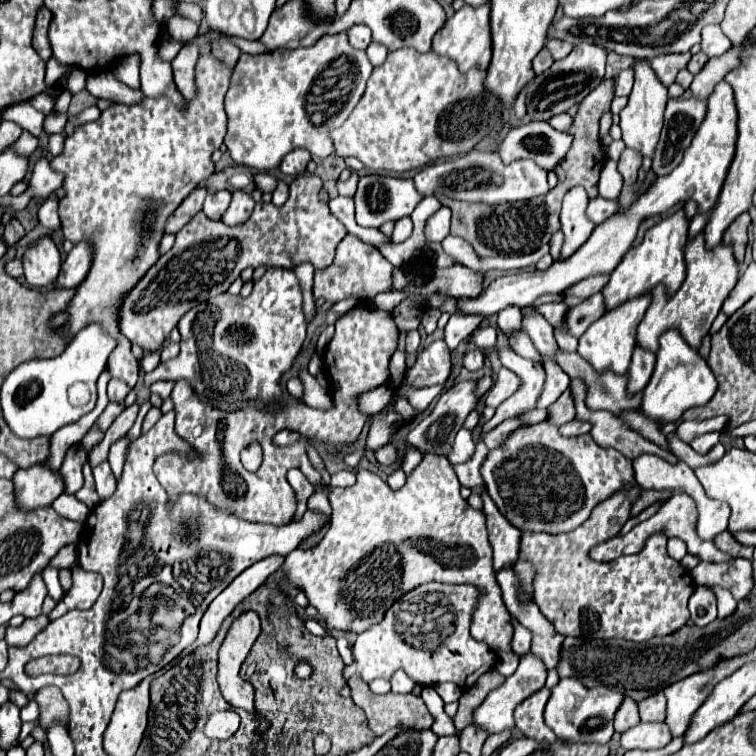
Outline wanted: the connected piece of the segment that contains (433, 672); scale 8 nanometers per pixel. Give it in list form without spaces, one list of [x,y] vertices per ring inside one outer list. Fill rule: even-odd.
[[[429,582],[409,590],[387,610],[387,616],[377,626],[371,626],[367,632],[357,636],[353,646],[355,664],[345,668],[345,678],[349,680],[353,674],[359,674],[365,682],[375,678],[389,680],[395,670],[403,668],[413,682],[421,682],[425,686],[453,682],[459,688],[471,688],[477,678],[489,672],[496,663],[496,653],[469,636],[471,612],[477,598],[479,592],[467,584],[451,586]],[[399,612],[417,616],[421,620],[419,626],[413,628],[411,624],[411,628],[405,628],[399,622]]]

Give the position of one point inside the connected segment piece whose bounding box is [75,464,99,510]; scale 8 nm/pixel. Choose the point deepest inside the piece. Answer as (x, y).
(87, 494)

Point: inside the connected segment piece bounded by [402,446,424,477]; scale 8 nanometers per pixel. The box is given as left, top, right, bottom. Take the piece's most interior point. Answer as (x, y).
(414, 456)

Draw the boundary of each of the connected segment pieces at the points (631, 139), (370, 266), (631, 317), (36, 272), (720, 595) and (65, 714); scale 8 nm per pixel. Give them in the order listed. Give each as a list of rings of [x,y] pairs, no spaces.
[[[635,60],[633,64],[635,70],[635,84],[629,94],[627,106],[621,110],[621,132],[623,132],[623,142],[627,148],[639,150],[643,156],[653,156],[655,144],[659,142],[659,134],[663,128],[663,108],[667,104],[667,88],[659,82],[657,74],[653,72],[651,64],[647,60]]]
[[[347,234],[337,246],[335,262],[331,264],[331,268],[315,274],[314,300],[316,302],[318,298],[325,298],[331,302],[339,302],[349,296],[361,296],[363,300],[375,298],[375,294],[391,290],[391,272],[393,266],[371,244],[365,244],[359,238]]]
[[[643,294],[637,298],[631,298],[623,304],[619,304],[613,310],[607,310],[597,322],[593,322],[589,326],[589,330],[579,338],[579,348],[577,352],[587,358],[587,362],[597,370],[613,370],[617,374],[625,374],[629,364],[631,364],[631,354],[635,348],[635,334],[637,334],[637,326],[639,320],[643,320],[647,308],[651,304],[651,294]]]
[[[41,238],[37,246],[25,252],[23,264],[25,264],[27,284],[33,288],[41,288],[57,280],[61,270],[61,256],[51,238]]]
[[[709,584],[709,588],[713,590],[715,598],[719,600],[719,618],[725,618],[725,616],[733,614],[733,612],[735,612],[735,608],[737,608],[737,602],[733,600],[731,592],[727,592],[725,588],[715,586],[715,584]]]
[[[53,686],[41,688],[35,694],[35,702],[41,706],[39,724],[41,724],[43,730],[47,730],[49,726],[53,726],[57,722],[67,726],[67,722],[69,722],[69,706],[67,706],[63,694],[57,688],[53,688]]]

